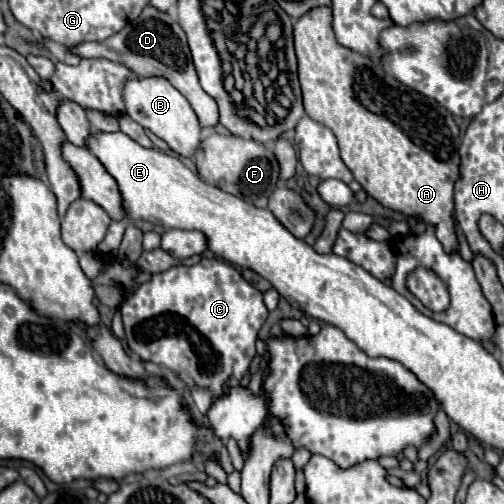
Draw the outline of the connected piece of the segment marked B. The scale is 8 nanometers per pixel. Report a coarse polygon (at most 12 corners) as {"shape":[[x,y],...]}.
{"shape":[[160,77],[124,85],[126,115],[194,157],[202,141],[190,103]]}

